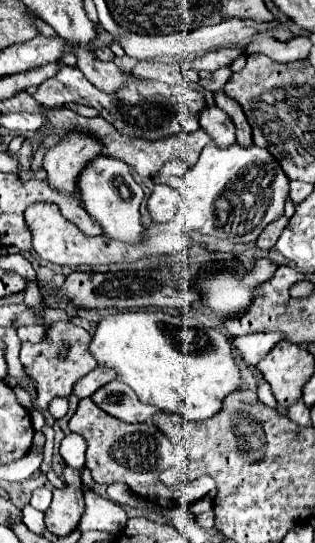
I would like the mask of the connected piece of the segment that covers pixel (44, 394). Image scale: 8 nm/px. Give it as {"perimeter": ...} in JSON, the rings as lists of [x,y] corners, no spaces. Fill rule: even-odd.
{"perimeter":[[[55,322],[55,324],[47,326],[47,338],[43,342],[39,342],[39,344],[23,342],[21,344],[21,364],[23,364],[25,372],[37,382],[37,400],[35,400],[37,410],[47,410],[47,406],[53,398],[69,396],[73,392],[75,382],[81,380],[85,374],[89,374],[93,368],[97,368],[97,360],[89,354],[89,338],[91,338],[91,334],[85,332],[83,328],[75,326],[73,322]],[[63,342],[67,342],[69,354],[65,360],[59,360],[57,354],[61,350]]]}

